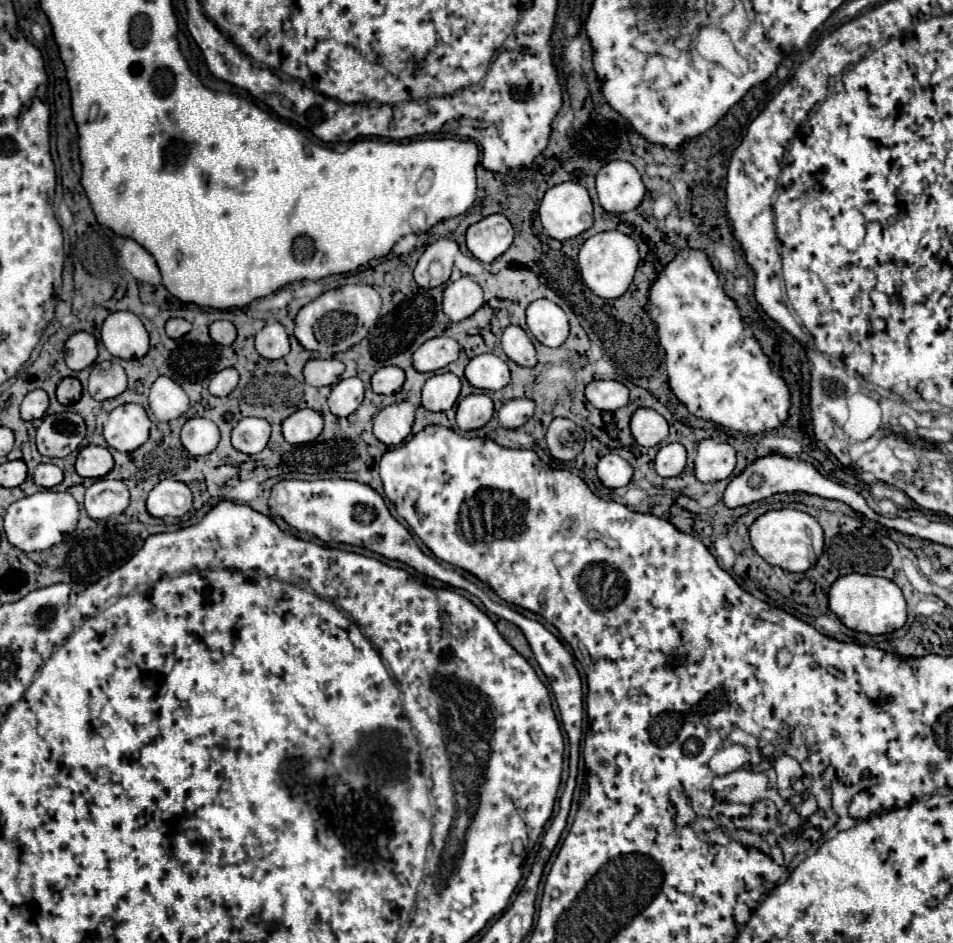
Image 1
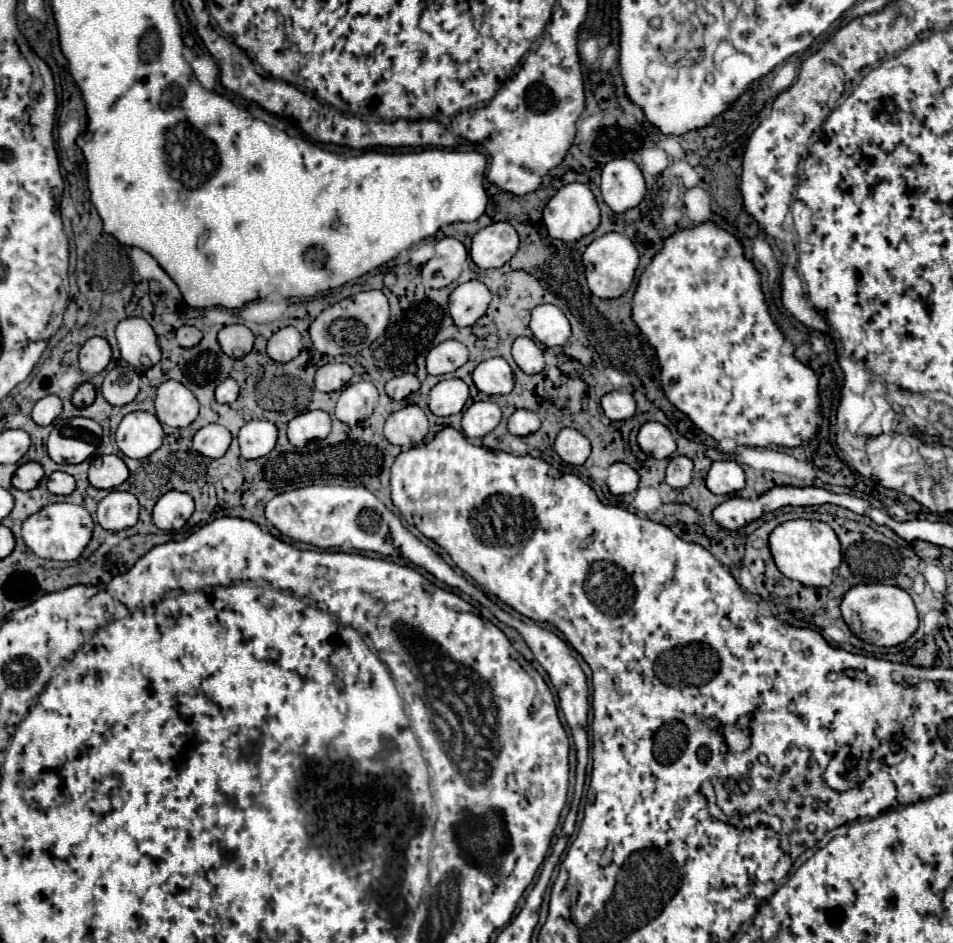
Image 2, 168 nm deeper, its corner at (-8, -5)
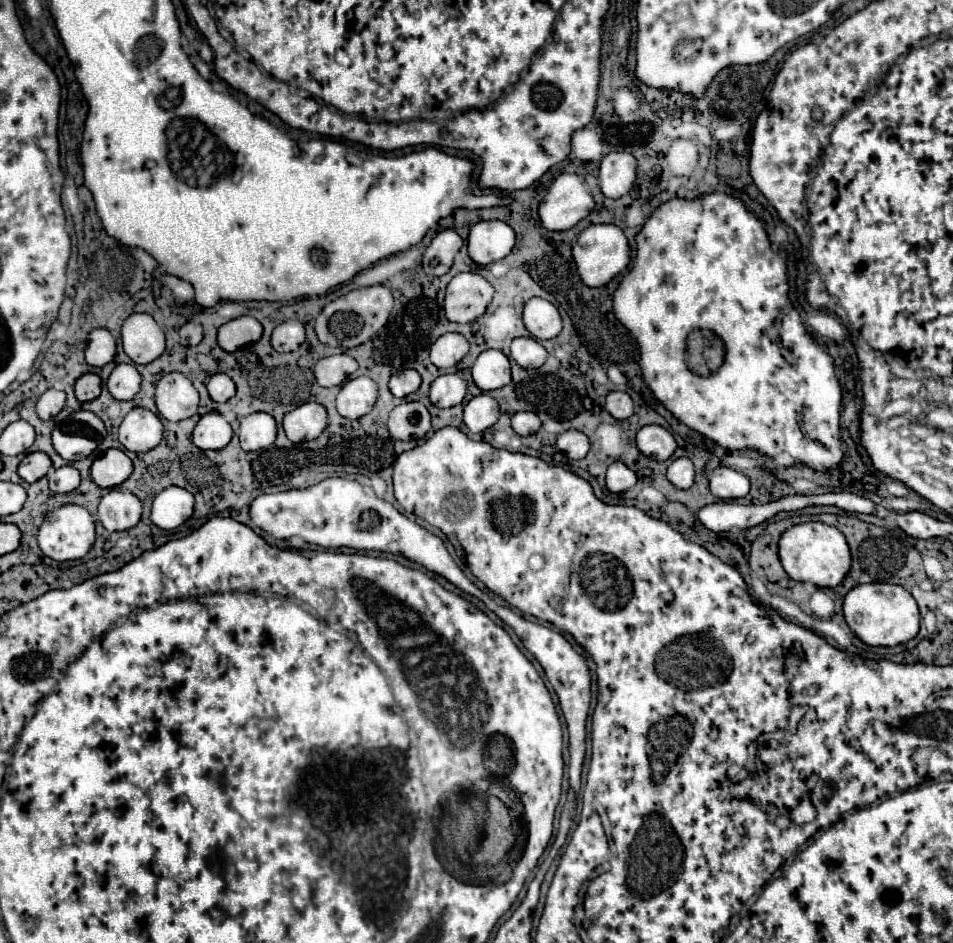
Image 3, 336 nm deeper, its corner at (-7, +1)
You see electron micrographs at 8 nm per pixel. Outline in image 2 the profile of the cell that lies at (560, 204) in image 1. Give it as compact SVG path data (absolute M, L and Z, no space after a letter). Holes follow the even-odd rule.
M573 182L563 186L545 206L543 222L551 238L575 242L599 226L599 206L589 186Z

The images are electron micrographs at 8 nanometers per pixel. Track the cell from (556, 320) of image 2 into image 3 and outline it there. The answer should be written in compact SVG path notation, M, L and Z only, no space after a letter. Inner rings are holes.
M530 298L524 304L522 322L528 328L528 332L538 340L556 338L562 330L562 318L556 306L552 306L552 302L544 298Z

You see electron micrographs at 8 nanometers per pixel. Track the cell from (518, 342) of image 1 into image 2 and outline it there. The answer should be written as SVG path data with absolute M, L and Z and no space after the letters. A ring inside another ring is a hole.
M517 338L513 342L513 360L525 374L537 374L543 370L543 352L531 338Z

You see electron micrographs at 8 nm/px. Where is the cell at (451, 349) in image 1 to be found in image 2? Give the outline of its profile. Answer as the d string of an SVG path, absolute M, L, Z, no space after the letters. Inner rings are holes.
M445 340L427 354L427 372L433 376L451 374L469 358L467 348L457 340Z

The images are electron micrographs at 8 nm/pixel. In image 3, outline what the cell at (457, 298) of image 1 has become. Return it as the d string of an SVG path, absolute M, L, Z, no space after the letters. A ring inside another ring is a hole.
M472 272L456 274L446 286L444 312L450 322L468 324L482 316L492 300L494 288L486 278Z

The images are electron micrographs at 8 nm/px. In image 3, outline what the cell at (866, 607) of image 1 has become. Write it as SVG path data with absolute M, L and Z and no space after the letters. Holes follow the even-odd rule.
M864 584L852 588L844 598L844 618L850 630L870 646L896 646L912 640L920 630L918 604L908 590L898 584Z

